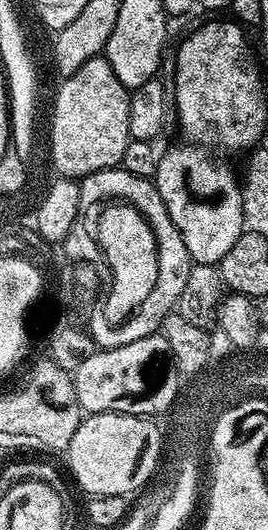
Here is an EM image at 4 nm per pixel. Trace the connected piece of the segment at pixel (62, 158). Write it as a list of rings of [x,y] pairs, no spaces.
[[[105,57],[84,61],[76,73],[65,76],[54,99],[54,115],[48,122],[54,127],[54,156],[56,169],[74,171],[74,180],[91,175],[100,169],[121,164],[124,149],[130,144],[128,105],[130,91],[112,73]]]

